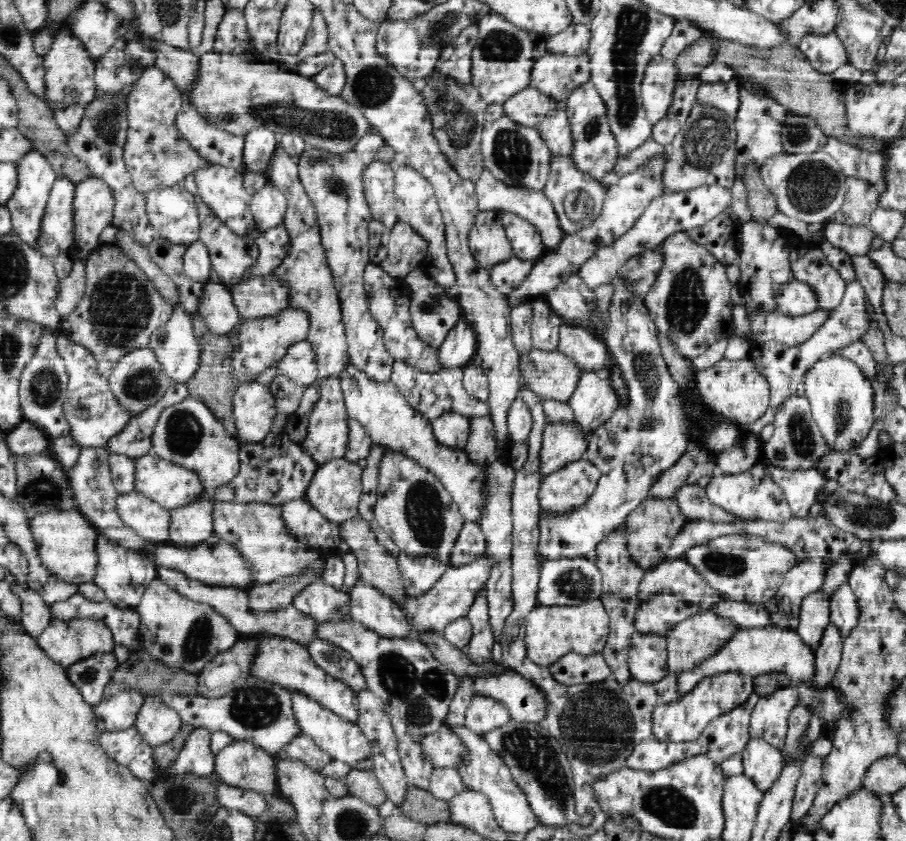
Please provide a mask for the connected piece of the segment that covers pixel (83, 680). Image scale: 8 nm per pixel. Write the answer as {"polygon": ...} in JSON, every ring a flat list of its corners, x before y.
{"polygon":[[96,653,90,658,66,667,68,678,80,689,86,702,97,705,102,701,104,690,112,678,119,662,114,653]]}

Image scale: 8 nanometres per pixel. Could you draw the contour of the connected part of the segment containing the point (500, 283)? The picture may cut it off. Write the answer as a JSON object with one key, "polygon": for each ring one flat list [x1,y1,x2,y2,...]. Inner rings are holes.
{"polygon":[[512,256,510,260,495,264,487,272,496,291,510,295,530,274,535,263,535,261,524,261]]}

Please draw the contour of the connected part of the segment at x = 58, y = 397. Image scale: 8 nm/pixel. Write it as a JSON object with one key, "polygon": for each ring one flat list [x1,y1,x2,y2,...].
{"polygon":[[48,328,38,349,29,364,24,368,20,378,19,395,21,402,21,412,24,419,38,426,49,438,60,438,60,436,71,436,70,429,65,414,63,404,67,390,69,377,65,368,65,361,57,351,58,330]]}

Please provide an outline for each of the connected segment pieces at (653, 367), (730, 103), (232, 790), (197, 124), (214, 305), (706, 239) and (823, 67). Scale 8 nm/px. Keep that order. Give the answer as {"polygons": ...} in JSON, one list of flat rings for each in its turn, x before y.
{"polygons":[[[620,281,614,286,614,296,610,300,609,310,609,330,604,332,602,340,607,346,609,355,616,360,616,365,622,371,621,377,629,389,629,402,624,408,618,406,605,424,589,434,589,446,582,455,582,459,589,460,600,470,600,480,590,500,577,512,567,513,566,516,556,516,554,520,545,520,545,513,540,510,540,562,544,559,560,560,576,557,594,561,597,544,605,538,608,532,612,532,621,525,627,515,648,498,653,482,687,451,692,442,689,412,685,408,680,385,672,379,668,366,664,362,657,338,659,333,654,320,648,313,645,298,633,294,633,290]],[[737,78,728,82,702,82,698,87,697,103,723,110,735,117,742,94,741,83]],[[220,783,216,790,218,805,227,810,240,810,252,818,260,816,266,809,269,797,254,790,243,790]],[[184,102,177,112,175,123,181,138,205,161,223,167,244,167,245,135,235,135,209,125,193,105]],[[213,273,211,278,208,278,207,285,203,286,198,315,206,322,210,333,216,336,229,335,243,322,233,305,228,286,217,280]],[[730,204,718,218,714,218,704,226,685,230,695,243,706,247,723,265,736,265,742,250,742,221,734,213]],[[834,31,806,33,798,47,817,71,828,76,849,62,845,46]]]}

